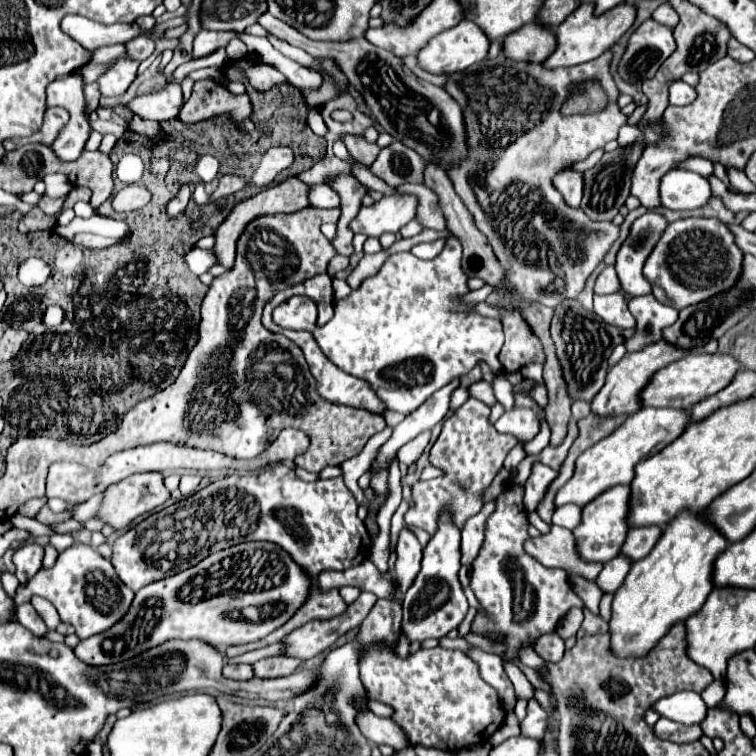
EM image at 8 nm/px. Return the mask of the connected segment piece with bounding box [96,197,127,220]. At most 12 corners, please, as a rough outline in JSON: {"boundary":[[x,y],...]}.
{"boundary":[[112,197],[96,209],[96,214],[125,220],[127,214],[112,208]]}

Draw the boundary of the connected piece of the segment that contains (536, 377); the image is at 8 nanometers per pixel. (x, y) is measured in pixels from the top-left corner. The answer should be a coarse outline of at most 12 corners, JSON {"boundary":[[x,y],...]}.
{"boundary":[[529,363],[521,369],[524,377],[544,385],[543,366]]}

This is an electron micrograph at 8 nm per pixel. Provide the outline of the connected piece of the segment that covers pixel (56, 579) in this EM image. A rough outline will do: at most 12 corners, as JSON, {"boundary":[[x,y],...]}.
{"boundary":[[74,543],[20,583],[80,639],[122,619],[134,593],[94,547]]}

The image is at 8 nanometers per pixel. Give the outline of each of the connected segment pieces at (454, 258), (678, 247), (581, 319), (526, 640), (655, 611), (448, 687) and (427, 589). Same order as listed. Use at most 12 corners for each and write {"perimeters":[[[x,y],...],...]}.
{"perimeters":[[[462,245],[394,253],[314,329],[404,417],[478,361]],[[718,219],[666,227],[646,259],[680,311],[734,285],[742,251]],[[576,301],[556,307],[550,331],[570,397],[592,401],[614,347],[612,327]],[[508,485],[486,521],[472,633],[504,661],[584,607],[564,569],[524,553],[528,511]],[[700,515],[662,529],[614,593],[610,651],[646,657],[702,609],[728,541]],[[366,649],[370,699],[410,745],[456,751],[504,721],[462,651]],[[442,525],[402,603],[400,637],[438,639],[462,623],[460,531]]]}

